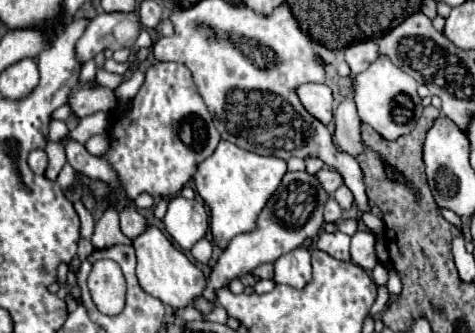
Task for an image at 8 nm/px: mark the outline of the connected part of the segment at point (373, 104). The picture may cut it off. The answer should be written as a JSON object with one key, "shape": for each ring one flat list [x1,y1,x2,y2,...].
{"shape":[[386,57,372,61,370,67,358,73,350,83,360,121,374,127,384,139,398,139,400,135,406,135,406,131,414,129,416,121,422,115,422,99,418,97,416,87,416,81]]}

